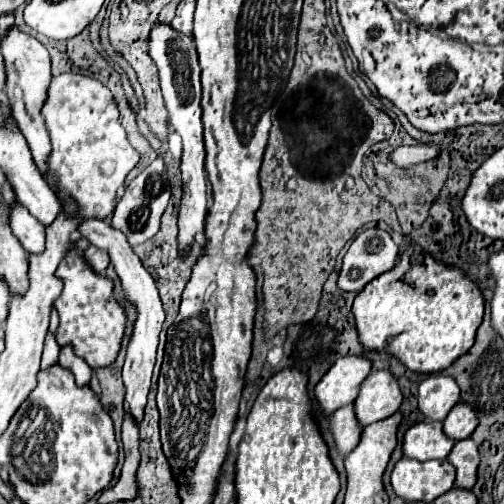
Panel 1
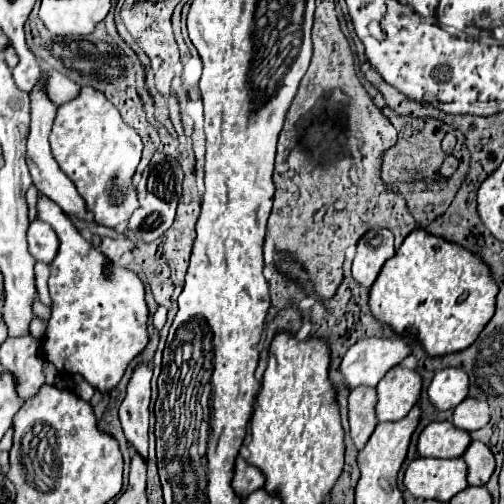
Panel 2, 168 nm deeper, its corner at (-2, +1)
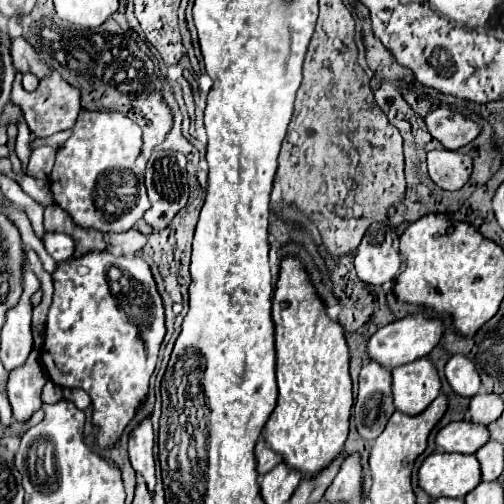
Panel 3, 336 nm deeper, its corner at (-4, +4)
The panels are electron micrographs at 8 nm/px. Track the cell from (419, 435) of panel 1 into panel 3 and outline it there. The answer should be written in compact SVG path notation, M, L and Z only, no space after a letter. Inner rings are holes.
M452 421L436 435L436 447L444 453L474 454L486 441L486 427L472 421Z

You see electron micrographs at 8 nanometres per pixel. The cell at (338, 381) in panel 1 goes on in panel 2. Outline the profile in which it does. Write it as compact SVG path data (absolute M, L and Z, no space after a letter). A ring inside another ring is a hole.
M398 336L360 340L358 344L354 344L354 346L346 352L346 356L342 358L340 370L342 370L342 374L344 374L344 378L346 378L346 382L348 382L350 388L356 388L358 384L376 386L378 380L382 380L382 376L384 376L390 368L398 366L398 364L400 364L404 358L408 358L410 354L412 354L412 346L410 346L406 340L398 338Z

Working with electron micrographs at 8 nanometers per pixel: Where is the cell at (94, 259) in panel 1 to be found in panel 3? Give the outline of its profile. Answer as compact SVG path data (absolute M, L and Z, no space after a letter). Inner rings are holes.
M128 229L124 233L112 233L110 235L110 245L120 247L124 251L124 255L136 253L138 249L142 249L146 245L146 235L142 235L136 229Z

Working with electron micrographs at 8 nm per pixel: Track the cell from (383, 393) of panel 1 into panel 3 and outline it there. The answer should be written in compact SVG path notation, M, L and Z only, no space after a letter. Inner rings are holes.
M426 357L392 369L392 397L396 411L422 413L440 393L440 379Z

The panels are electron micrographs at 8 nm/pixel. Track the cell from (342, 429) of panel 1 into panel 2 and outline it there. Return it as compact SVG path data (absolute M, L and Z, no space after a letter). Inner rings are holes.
M358 386L350 392L350 436L358 450L362 450L372 436L378 420L376 420L376 392L370 386Z

